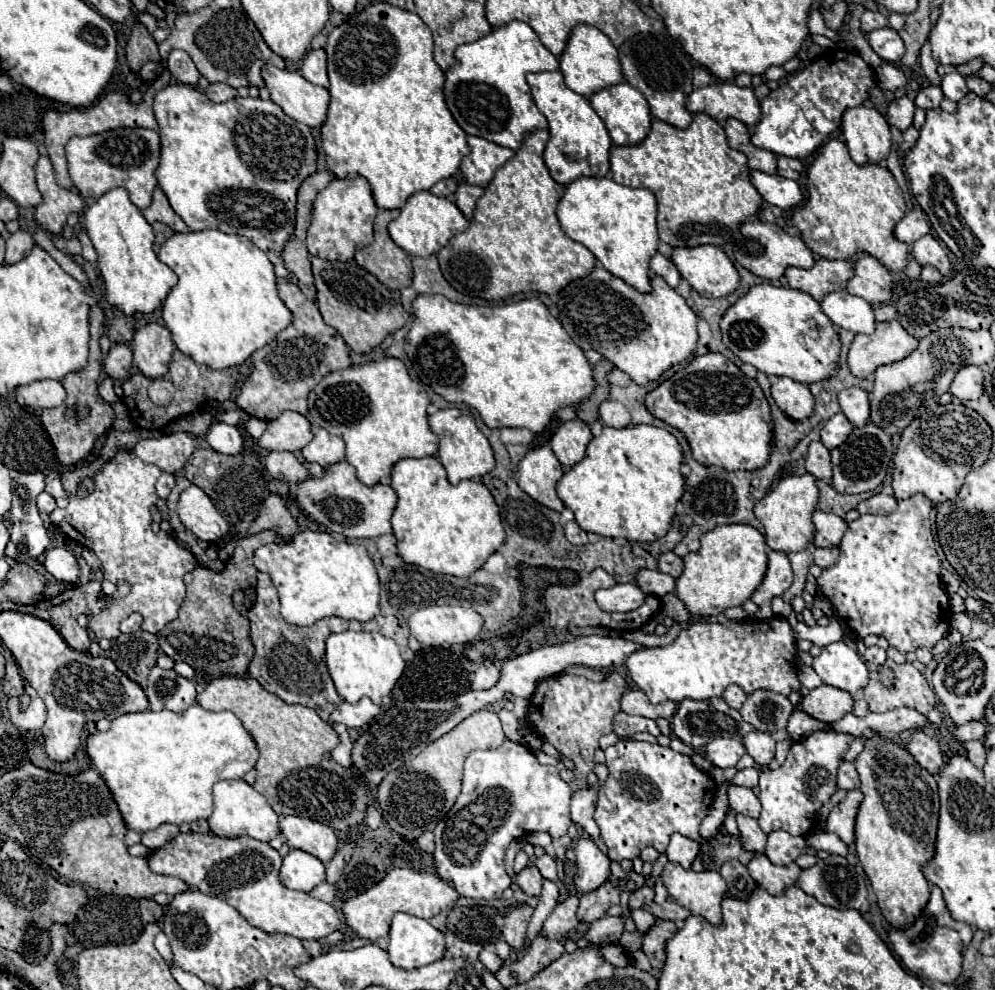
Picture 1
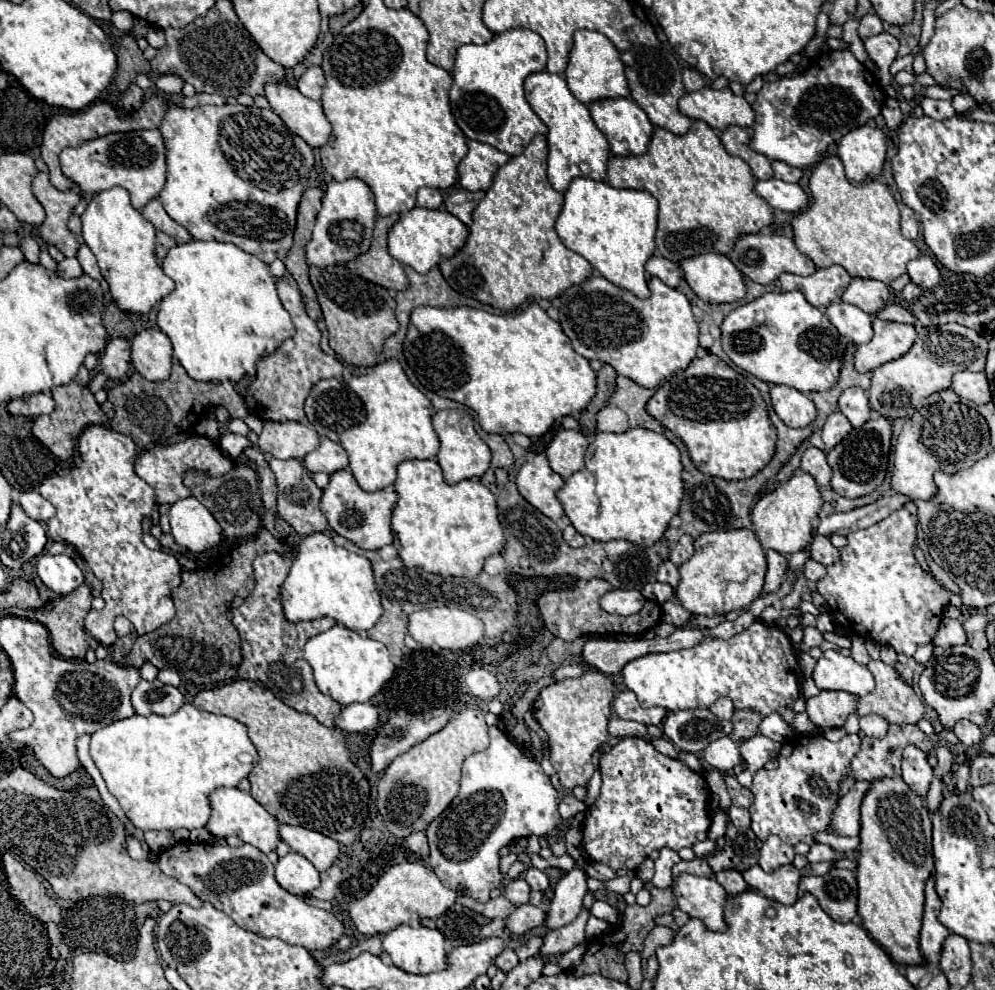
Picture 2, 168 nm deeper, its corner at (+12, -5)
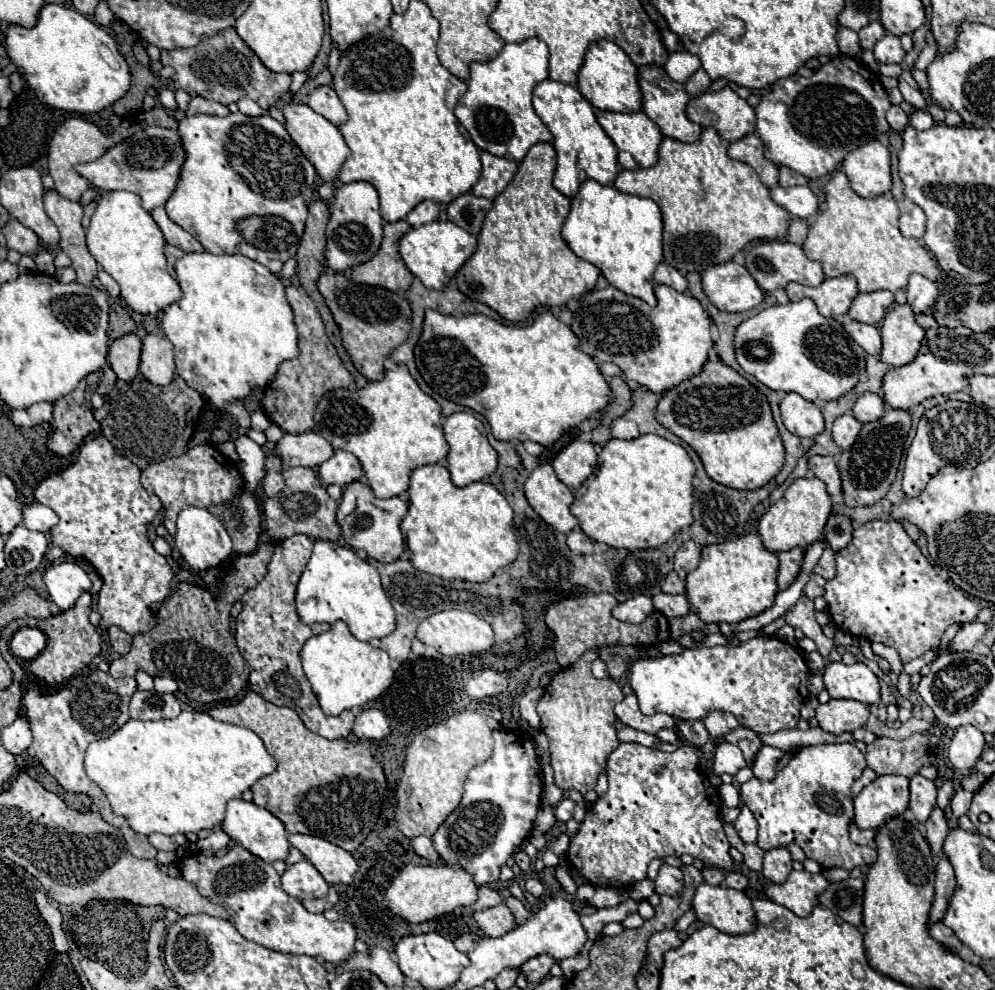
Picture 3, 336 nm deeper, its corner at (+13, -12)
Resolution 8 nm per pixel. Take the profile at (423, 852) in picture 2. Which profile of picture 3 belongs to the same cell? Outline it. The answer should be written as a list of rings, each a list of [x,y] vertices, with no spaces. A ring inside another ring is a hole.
[[[416,836],[416,838],[412,840],[412,846],[414,846],[414,852],[416,852],[418,856],[430,860],[432,864],[438,864],[438,862],[442,860],[442,858],[438,856],[438,852],[434,850],[434,844],[432,844],[432,840],[430,840],[428,836]]]

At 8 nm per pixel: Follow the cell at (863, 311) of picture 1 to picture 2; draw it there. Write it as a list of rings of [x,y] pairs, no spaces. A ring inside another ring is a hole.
[[[833,301],[831,305],[825,307],[825,315],[837,327],[837,331],[849,337],[853,343],[861,345],[871,341],[873,337],[871,317],[859,307],[843,303],[843,301]]]

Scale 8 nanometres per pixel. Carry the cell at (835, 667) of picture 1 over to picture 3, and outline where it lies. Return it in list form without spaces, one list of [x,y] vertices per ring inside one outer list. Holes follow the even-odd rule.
[[[828,662],[824,684],[830,698],[852,698],[864,704],[876,704],[880,700],[880,682],[864,662],[852,666]]]

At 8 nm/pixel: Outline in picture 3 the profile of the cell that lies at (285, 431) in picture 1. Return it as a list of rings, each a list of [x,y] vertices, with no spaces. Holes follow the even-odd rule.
[[[304,432],[304,434],[286,434],[278,442],[274,454],[282,458],[284,466],[318,468],[322,462],[334,456],[334,448],[320,434]]]

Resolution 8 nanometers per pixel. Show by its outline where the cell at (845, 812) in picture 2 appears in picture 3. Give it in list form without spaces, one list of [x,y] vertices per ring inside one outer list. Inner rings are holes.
[[[878,776],[854,798],[854,822],[860,828],[878,828],[886,820],[904,814],[908,800],[906,776]]]

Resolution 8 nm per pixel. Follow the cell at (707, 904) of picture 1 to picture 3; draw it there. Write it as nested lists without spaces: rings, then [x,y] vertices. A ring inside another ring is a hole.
[[[700,884],[692,908],[700,922],[710,924],[724,934],[748,934],[756,928],[752,900],[746,892]]]

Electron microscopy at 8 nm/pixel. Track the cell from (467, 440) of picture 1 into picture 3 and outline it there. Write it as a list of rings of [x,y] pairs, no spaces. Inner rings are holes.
[[[468,412],[450,414],[446,418],[446,422],[444,422],[444,434],[446,434],[446,440],[450,444],[446,464],[448,464],[448,470],[452,474],[452,482],[456,486],[468,486],[468,484],[472,484],[476,480],[486,480],[496,470],[498,454],[490,446],[488,436],[486,436],[486,428],[484,428],[480,418],[468,414]]]

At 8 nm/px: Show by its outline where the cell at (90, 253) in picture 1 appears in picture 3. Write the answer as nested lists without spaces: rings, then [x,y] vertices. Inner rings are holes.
[[[100,270],[100,272],[98,272],[98,278],[100,278],[102,286],[106,288],[106,292],[108,292],[112,298],[118,298],[118,296],[120,296],[120,286],[118,286],[118,282],[116,282],[110,274],[106,274],[104,270]]]

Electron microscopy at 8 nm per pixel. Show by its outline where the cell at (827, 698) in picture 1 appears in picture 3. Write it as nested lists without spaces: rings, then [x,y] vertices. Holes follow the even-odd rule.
[[[830,700],[828,704],[818,706],[816,718],[820,722],[820,728],[826,732],[854,732],[866,724],[868,706],[858,700]]]

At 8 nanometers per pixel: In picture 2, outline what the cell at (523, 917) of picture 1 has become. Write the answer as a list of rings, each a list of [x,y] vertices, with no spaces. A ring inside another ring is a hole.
[[[503,949],[503,953],[499,953],[497,955],[497,959],[495,959],[495,965],[501,969],[501,971],[511,971],[515,965],[519,963],[519,959],[517,959],[517,955],[515,955],[515,951],[513,949]]]

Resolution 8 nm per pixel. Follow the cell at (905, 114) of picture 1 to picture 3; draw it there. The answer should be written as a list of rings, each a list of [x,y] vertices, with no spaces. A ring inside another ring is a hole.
[[[892,106],[886,114],[886,120],[892,126],[892,130],[896,130],[896,132],[902,132],[908,126],[908,114],[900,106]]]

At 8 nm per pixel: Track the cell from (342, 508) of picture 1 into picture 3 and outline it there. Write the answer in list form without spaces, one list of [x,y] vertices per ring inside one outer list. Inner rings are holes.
[[[356,480],[344,488],[344,496],[338,506],[338,524],[342,526],[342,536],[346,544],[350,544],[356,550],[364,550],[370,558],[378,562],[394,562],[404,552],[404,536],[400,530],[400,522],[406,516],[406,512],[408,502],[404,498],[376,498],[368,484]]]

